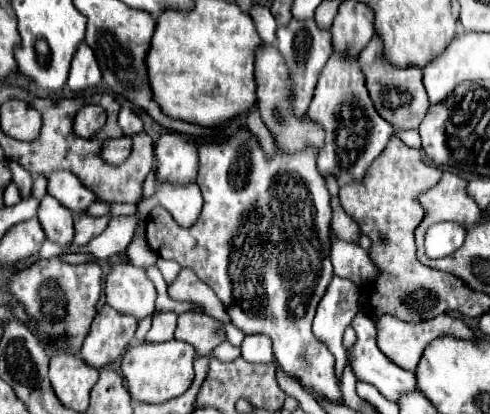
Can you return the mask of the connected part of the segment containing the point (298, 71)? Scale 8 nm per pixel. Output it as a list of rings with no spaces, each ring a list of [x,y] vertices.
[[[291,19],[287,25],[277,29],[277,49],[283,55],[285,65],[289,69],[289,81],[293,81],[293,85],[291,85],[293,115],[303,117],[311,103],[313,89],[317,85],[317,77],[319,77],[321,69],[325,67],[325,61],[331,57],[331,33],[321,31],[313,19],[307,19],[307,21]]]

